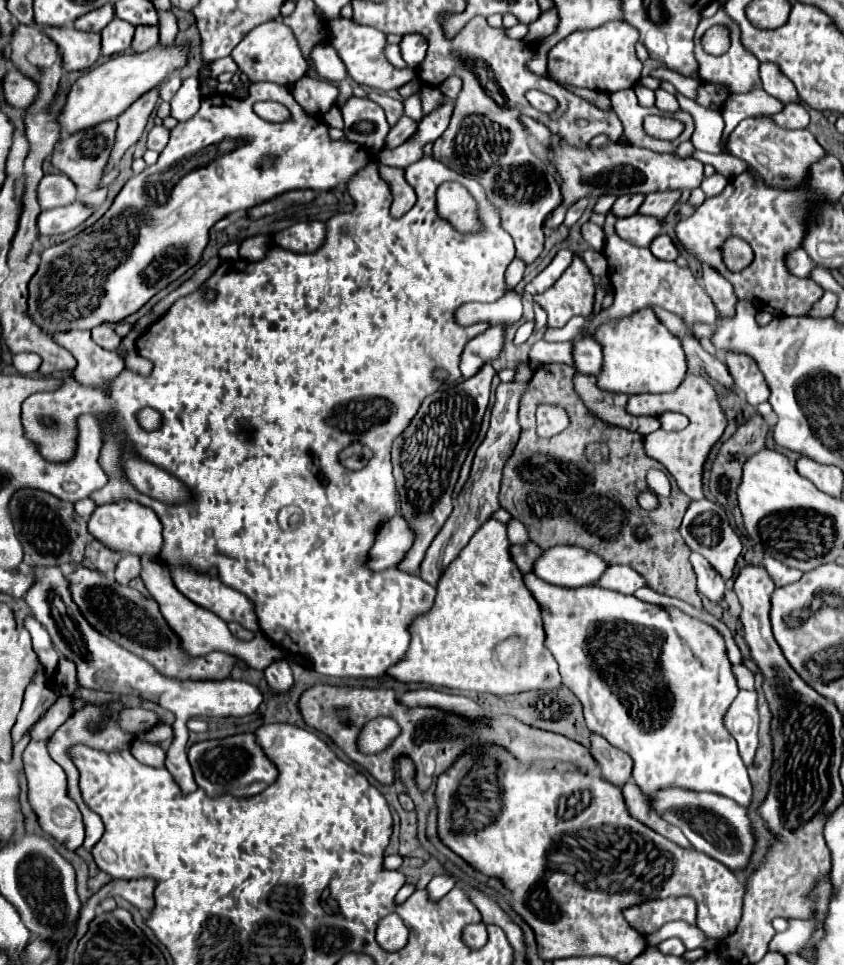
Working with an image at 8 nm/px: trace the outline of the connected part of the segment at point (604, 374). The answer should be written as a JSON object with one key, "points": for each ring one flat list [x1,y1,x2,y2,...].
{"points":[[642,308,620,320,602,322,594,340,602,344,602,372,596,376,598,386,608,392,642,394,642,392,674,392,686,376,686,356,678,338,656,318,652,308]]}

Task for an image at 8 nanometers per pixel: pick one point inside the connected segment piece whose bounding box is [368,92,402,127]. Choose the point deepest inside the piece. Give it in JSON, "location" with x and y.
{"location":[393,108]}

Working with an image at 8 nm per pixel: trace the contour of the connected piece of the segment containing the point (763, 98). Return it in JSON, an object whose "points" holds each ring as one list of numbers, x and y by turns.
{"points":[[756,88,752,92,746,92,746,94,736,94,732,98,726,100,726,106,724,106,724,112,722,112,722,118,726,122,726,128,724,128,724,136,722,136,722,142,720,142,720,148,724,154,730,154,728,152,728,136,730,132,744,120,744,118,750,118,750,116,756,116,756,114,774,114,782,108,780,100,774,100,770,94,766,94,764,90]]}

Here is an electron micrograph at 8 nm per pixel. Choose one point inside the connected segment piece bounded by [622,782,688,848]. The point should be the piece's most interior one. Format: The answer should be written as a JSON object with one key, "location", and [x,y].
{"location":[636,801]}

